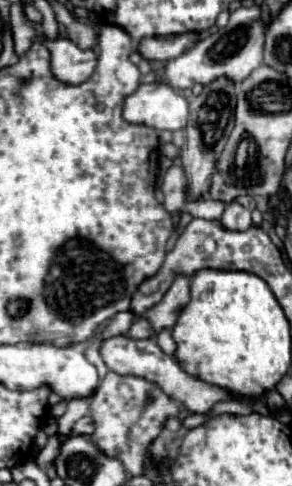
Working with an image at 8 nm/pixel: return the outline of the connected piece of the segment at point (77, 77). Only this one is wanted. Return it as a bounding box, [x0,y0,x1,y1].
[46,39,98,85]

